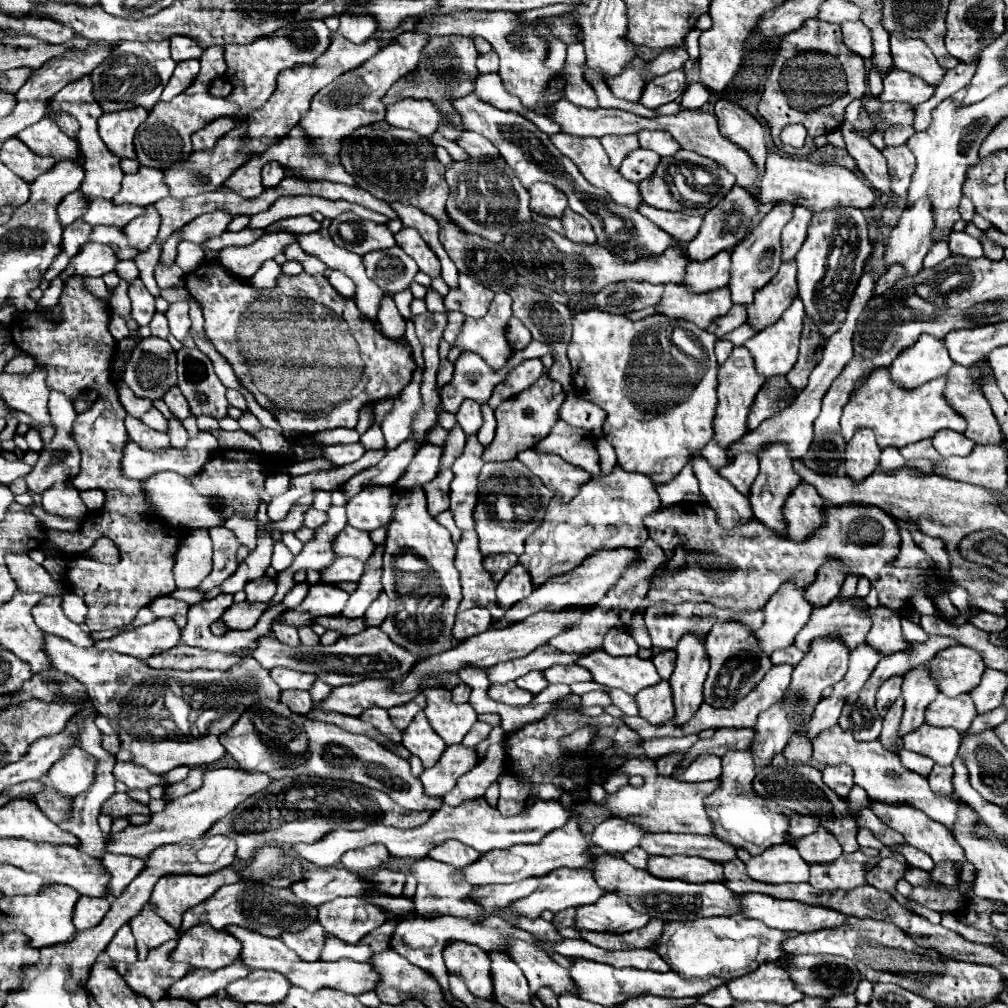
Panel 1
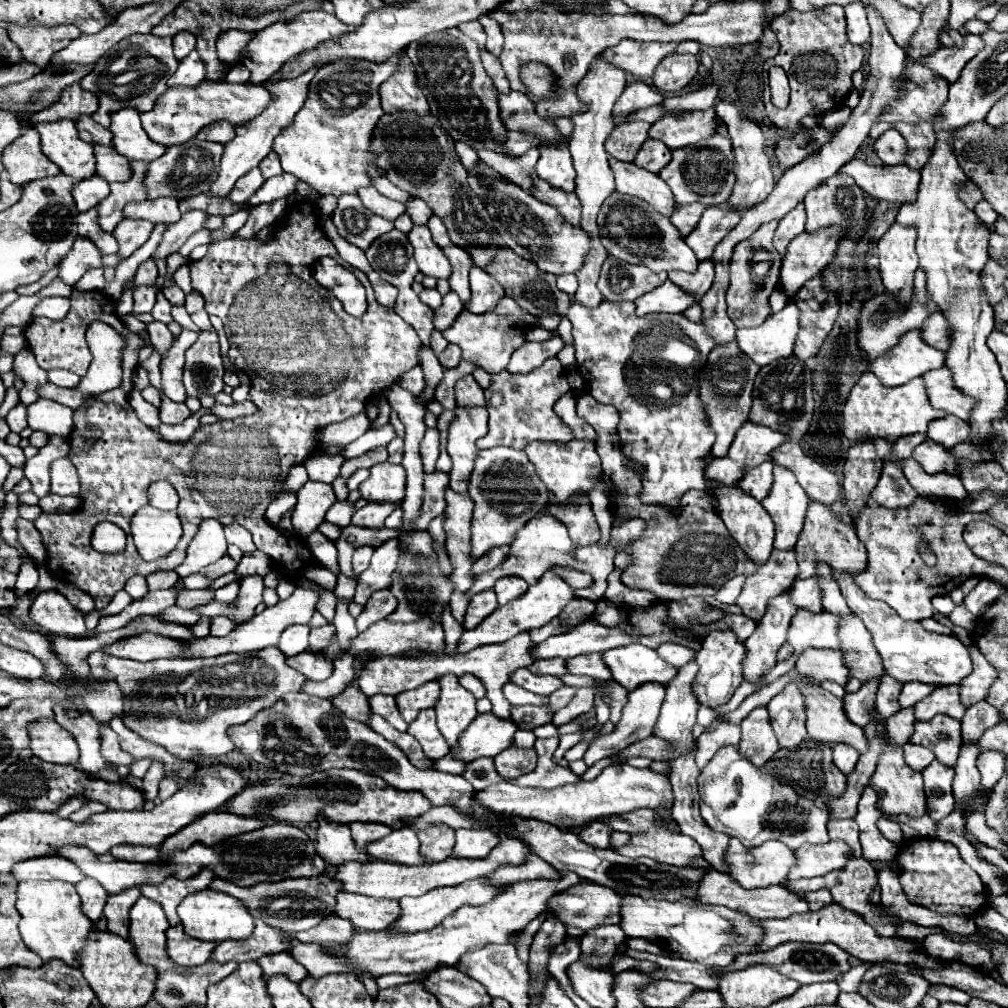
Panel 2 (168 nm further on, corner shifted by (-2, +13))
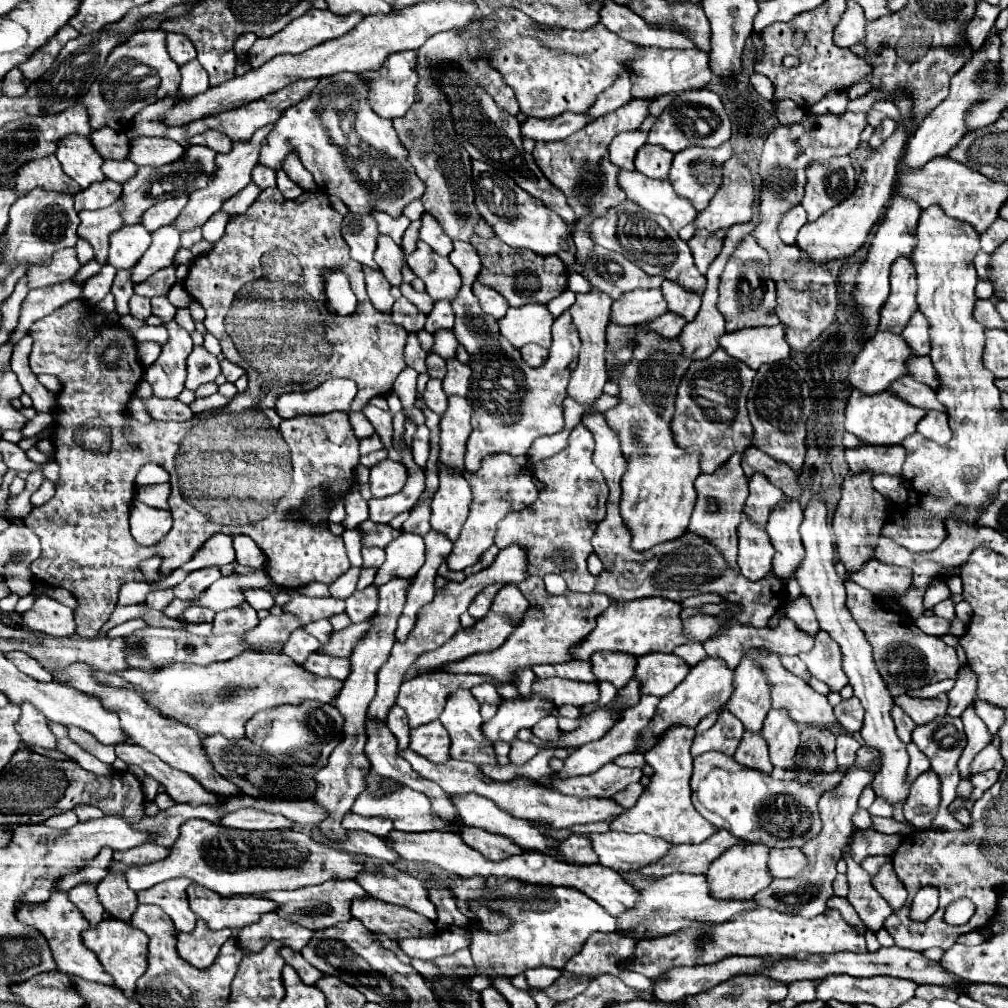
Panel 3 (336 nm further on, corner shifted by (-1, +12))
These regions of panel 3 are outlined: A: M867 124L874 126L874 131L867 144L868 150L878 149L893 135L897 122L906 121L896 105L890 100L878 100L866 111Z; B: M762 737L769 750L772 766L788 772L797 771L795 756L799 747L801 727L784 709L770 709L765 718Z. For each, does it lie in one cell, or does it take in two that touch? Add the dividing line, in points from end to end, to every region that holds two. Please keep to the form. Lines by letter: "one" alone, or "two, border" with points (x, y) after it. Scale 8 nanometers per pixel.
A: two, border (896, 122), (888, 117), (874, 126)
B: one

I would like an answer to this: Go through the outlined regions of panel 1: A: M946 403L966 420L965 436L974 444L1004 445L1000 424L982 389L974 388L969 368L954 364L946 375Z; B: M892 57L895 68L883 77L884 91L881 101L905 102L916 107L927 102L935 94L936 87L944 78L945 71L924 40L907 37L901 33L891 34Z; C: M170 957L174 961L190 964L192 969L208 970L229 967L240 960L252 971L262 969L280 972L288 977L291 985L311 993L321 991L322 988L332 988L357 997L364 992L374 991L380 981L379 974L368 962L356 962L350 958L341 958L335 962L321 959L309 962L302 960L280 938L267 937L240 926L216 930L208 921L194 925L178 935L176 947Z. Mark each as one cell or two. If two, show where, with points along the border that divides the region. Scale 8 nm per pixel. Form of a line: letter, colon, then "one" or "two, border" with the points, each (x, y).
A: one
B: two, border (895, 68), (904, 69), (936, 86)
C: two, border (226, 931), (241, 944), (239, 959)

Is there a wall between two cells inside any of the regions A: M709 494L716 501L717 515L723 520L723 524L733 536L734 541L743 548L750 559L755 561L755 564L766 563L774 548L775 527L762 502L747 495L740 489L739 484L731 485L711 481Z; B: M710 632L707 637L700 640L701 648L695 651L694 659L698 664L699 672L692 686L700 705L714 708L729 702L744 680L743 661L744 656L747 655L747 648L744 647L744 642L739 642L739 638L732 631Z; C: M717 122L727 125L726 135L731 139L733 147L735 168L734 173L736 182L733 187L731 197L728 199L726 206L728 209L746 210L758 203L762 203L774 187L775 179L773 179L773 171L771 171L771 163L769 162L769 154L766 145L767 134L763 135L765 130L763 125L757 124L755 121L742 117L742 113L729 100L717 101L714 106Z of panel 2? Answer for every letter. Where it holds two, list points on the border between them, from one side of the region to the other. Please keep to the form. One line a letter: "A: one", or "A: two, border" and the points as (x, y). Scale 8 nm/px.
A: one
B: one
C: one

